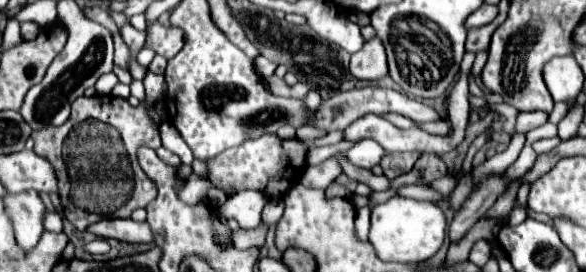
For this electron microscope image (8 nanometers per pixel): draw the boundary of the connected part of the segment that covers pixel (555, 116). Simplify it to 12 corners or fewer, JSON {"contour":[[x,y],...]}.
{"contour":[[564,102],[555,103],[548,122],[558,124],[569,109]]}

